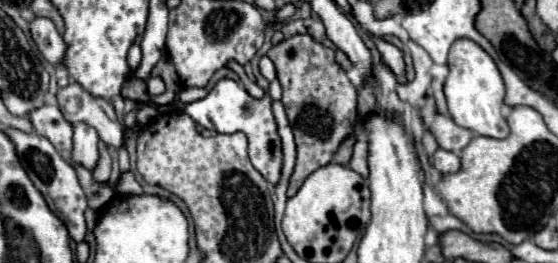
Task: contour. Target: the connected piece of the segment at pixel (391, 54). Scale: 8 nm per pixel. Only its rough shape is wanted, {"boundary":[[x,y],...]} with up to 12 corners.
{"boundary":[[377,44],[385,66],[399,84],[405,84],[405,60],[397,46]]}

